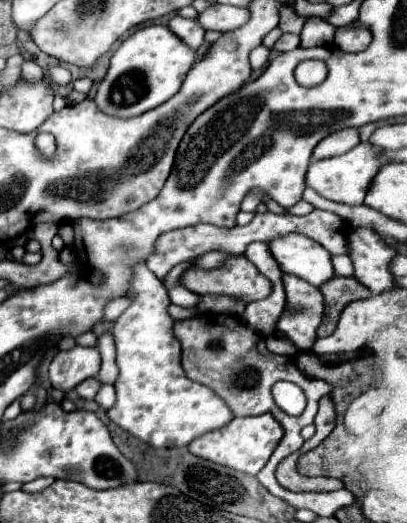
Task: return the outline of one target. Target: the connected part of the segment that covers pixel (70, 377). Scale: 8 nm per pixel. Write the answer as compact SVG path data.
M73 347L69 351L59 351L49 367L49 379L55 389L69 393L81 381L97 377L101 367L101 355L97 347Z

